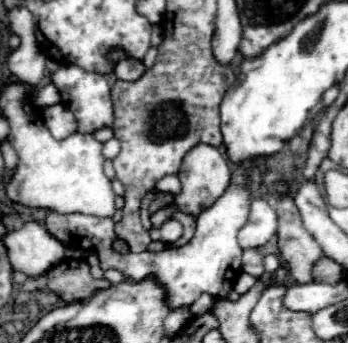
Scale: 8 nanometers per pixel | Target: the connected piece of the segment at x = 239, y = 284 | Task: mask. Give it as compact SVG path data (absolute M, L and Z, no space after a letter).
M241 272L241 274L237 276L237 282L235 282L233 290L239 292L239 294L245 294L245 292L255 284L255 282L257 282L255 276L251 276L251 274L247 274L247 272Z

